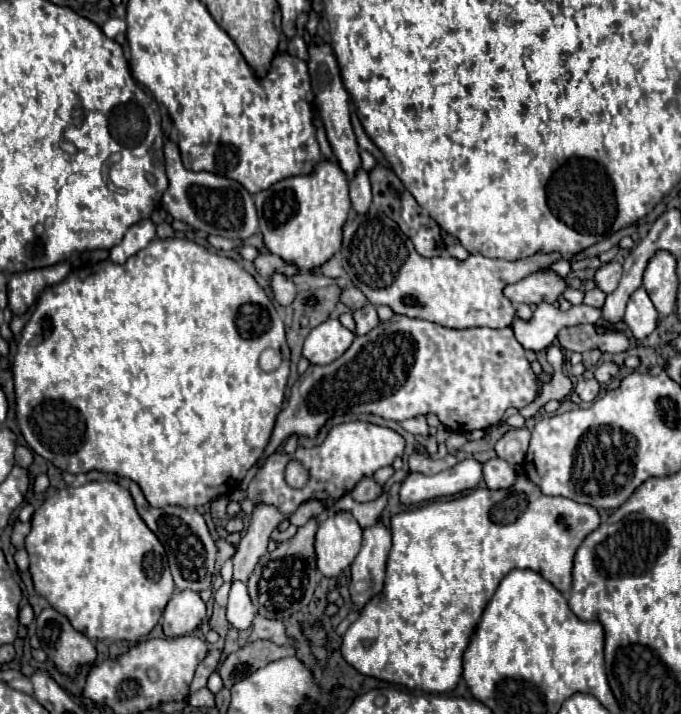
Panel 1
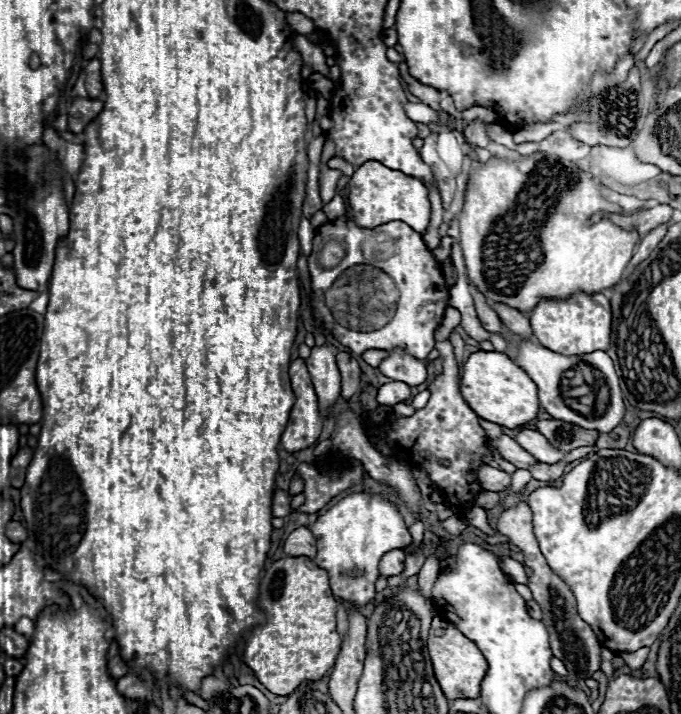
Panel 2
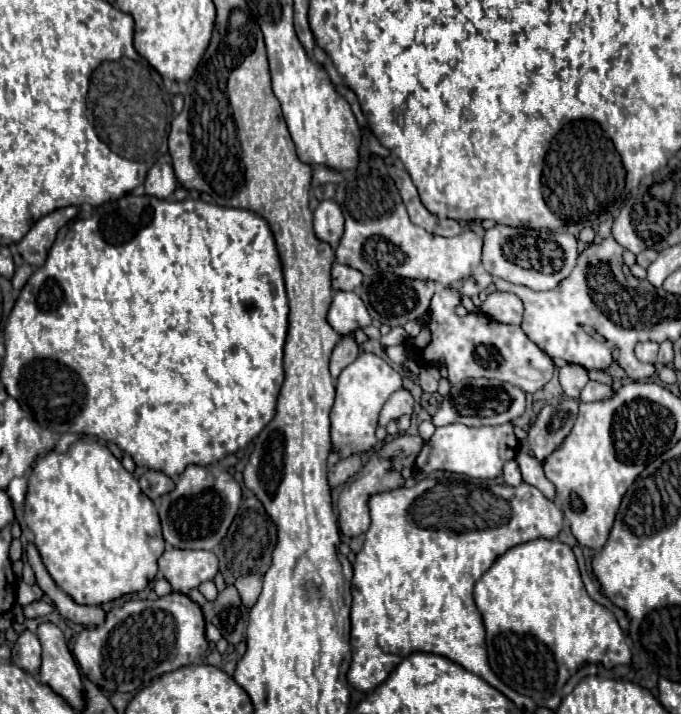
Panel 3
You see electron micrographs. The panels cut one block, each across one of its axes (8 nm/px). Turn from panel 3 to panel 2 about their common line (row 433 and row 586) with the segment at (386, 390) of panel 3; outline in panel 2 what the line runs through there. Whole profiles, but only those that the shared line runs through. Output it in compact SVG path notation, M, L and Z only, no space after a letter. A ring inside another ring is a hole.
M370 492L350 494L348 498L340 500L334 508L320 516L310 530L318 540L318 554L314 562L328 572L334 596L340 596L350 604L350 608L364 608L374 600L374 584L378 580L378 564L382 556L412 542L412 536L408 534L396 506ZM352 570L360 570L362 578L344 578L344 574Z

